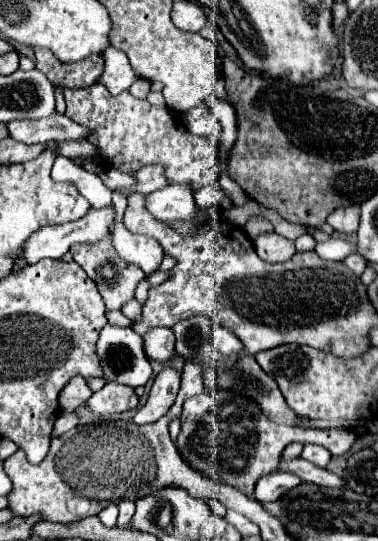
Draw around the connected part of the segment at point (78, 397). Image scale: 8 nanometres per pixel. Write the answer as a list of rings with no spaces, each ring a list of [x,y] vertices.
[[[74,377],[62,391],[60,391],[60,409],[64,413],[78,409],[82,403],[86,403],[92,395],[92,389],[88,387],[88,381],[84,377]]]

